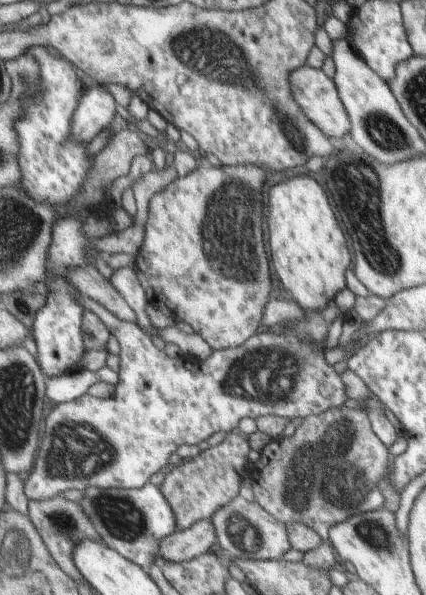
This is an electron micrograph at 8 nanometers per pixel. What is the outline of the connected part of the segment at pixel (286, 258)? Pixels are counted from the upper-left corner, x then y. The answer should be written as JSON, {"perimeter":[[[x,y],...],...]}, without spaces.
{"perimeter":[[[307,176],[289,178],[265,192],[267,241],[269,258],[273,258],[273,270],[290,300],[295,301],[303,311],[323,311],[333,301],[335,294],[345,288],[345,270],[351,264],[345,236],[329,208],[327,196],[319,184]]]}

